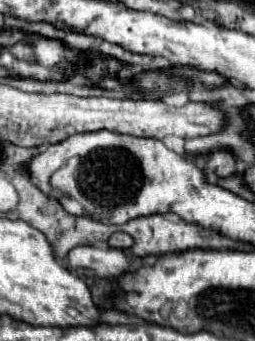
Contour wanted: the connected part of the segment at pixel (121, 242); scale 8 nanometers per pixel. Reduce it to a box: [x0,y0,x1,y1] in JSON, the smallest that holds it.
[108,233,132,249]

